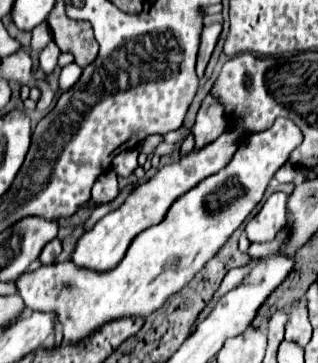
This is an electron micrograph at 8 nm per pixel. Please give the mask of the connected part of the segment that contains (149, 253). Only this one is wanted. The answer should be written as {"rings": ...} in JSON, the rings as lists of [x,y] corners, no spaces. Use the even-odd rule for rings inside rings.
{"rings":[[[278,117],[270,129],[248,135],[224,171],[206,177],[196,187],[192,187],[188,193],[178,197],[174,205],[170,207],[170,211],[166,213],[166,217],[158,225],[148,227],[132,241],[126,257],[120,261],[116,269],[106,271],[106,273],[96,273],[96,271],[80,269],[72,265],[70,261],[40,265],[36,271],[26,271],[18,277],[16,287],[18,287],[20,297],[32,311],[56,313],[64,327],[64,341],[80,341],[80,337],[88,337],[92,329],[100,329],[104,321],[114,321],[120,317],[146,319],[154,311],[162,309],[162,305],[166,303],[170,295],[186,287],[188,281],[192,281],[192,277],[206,265],[206,261],[220,251],[220,247],[230,239],[230,235],[240,227],[240,223],[250,215],[250,211],[260,203],[270,177],[288,161],[288,155],[300,143],[302,143],[300,127],[286,117]]]}

